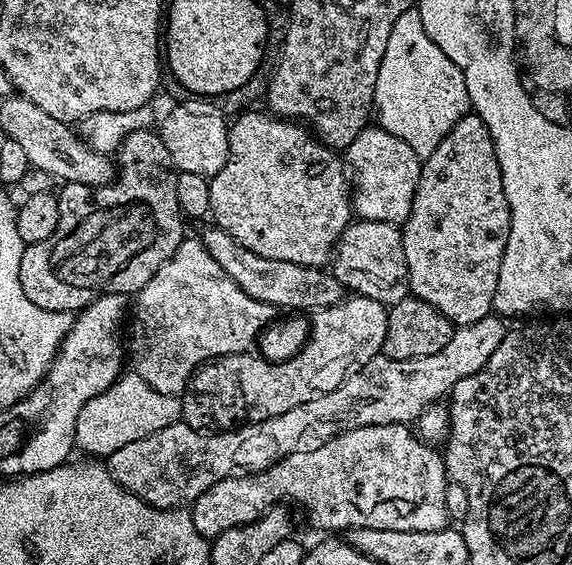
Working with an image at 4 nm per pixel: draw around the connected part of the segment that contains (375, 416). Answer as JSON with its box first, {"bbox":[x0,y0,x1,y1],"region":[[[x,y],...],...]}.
{"bbox":[105,316,509,510],"region":[[[488,316],[477,320],[468,326],[458,327],[452,333],[449,344],[441,348],[441,352],[433,352],[433,356],[417,356],[417,360],[393,360],[382,356],[369,360],[361,369],[350,374],[333,392],[325,392],[313,400],[305,400],[305,404],[297,404],[297,408],[289,408],[289,412],[281,412],[281,416],[273,416],[269,420],[260,422],[248,421],[239,424],[236,430],[223,430],[220,434],[207,434],[206,429],[194,430],[185,425],[182,420],[144,439],[134,440],[123,448],[105,458],[105,465],[117,484],[128,490],[133,496],[145,500],[150,506],[158,510],[173,510],[186,507],[195,502],[201,492],[213,488],[217,480],[230,478],[232,474],[264,470],[277,464],[285,456],[304,449],[305,444],[314,440],[316,443],[326,442],[353,428],[365,428],[377,424],[411,424],[418,419],[419,413],[426,406],[446,399],[457,384],[457,380],[465,380],[465,376],[473,376],[497,352],[497,344],[506,336],[509,329],[508,323],[499,316]]]}

